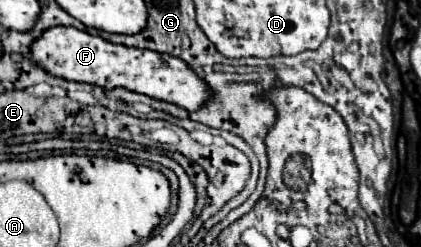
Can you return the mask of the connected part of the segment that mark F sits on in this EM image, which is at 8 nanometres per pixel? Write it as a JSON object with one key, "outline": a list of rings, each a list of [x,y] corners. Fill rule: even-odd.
{"outline":[[[57,25],[57,27],[45,29],[31,43],[29,55],[37,67],[45,69],[53,77],[99,85],[105,91],[115,87],[125,87],[129,91],[143,93],[153,99],[179,105],[187,111],[195,111],[209,97],[207,85],[181,59],[171,55],[161,55],[157,51],[143,51],[143,49],[131,49],[125,45],[113,45],[101,39],[99,35],[89,35],[87,31],[79,31],[75,27]]]}

